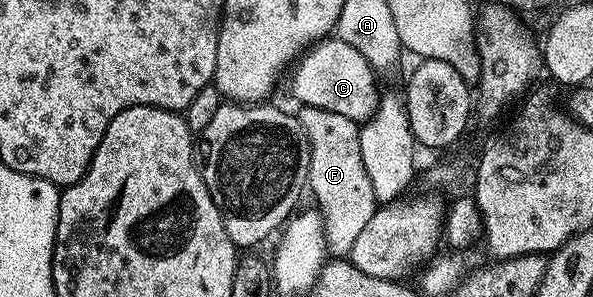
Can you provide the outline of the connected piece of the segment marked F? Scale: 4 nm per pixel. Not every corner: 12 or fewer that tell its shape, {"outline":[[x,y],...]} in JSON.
{"outline":[[307,105],[307,183],[326,250],[347,257],[378,207],[356,122]]}

